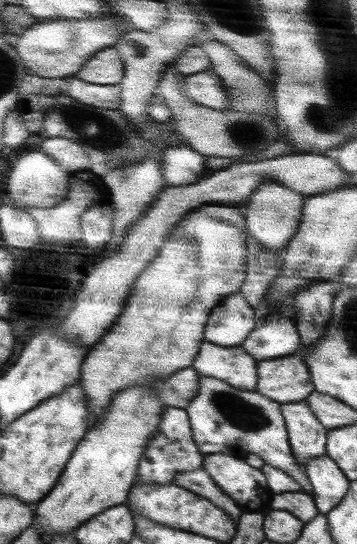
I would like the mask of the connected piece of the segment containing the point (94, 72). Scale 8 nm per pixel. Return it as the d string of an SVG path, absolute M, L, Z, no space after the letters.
M116 47L100 51L77 75L92 84L121 85L127 74L127 62Z

